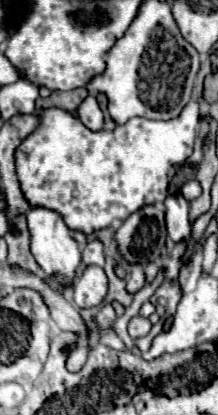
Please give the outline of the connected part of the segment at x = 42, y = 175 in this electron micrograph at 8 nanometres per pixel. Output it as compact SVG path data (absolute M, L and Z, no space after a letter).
M192 98L186 104L184 112L180 112L180 116L172 120L156 122L148 118L132 118L126 124L116 126L108 134L106 130L92 132L78 120L78 116L68 110L48 108L40 112L40 122L36 130L26 136L16 148L16 176L30 208L52 208L54 212L60 212L62 220L68 224L70 230L78 230L88 236L96 230L110 228L114 222L124 222L132 212L146 204L162 202L166 198L168 170L174 164L186 162L186 158L192 154L198 124L200 104L196 98Z

